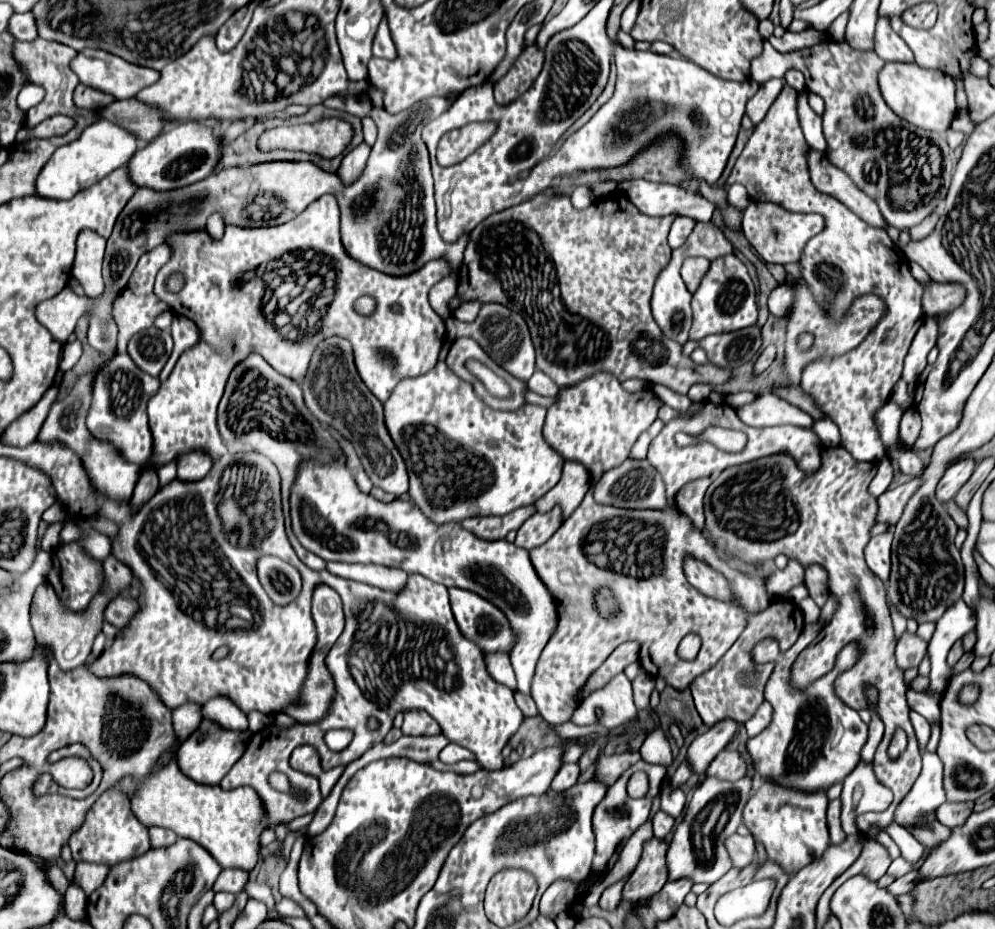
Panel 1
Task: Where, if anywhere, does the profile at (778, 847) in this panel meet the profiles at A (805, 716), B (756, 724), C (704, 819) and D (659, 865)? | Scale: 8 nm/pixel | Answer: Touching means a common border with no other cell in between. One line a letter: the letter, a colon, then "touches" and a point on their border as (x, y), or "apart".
A: touches (793, 786)
B: apart
C: touches (743, 809)
D: apart

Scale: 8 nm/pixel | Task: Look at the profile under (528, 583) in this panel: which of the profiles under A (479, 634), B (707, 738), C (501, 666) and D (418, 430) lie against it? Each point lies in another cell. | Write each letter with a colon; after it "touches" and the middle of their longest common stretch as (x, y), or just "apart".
A: touches (494, 606)
B: apart
C: touches (513, 670)
D: touches (426, 515)

